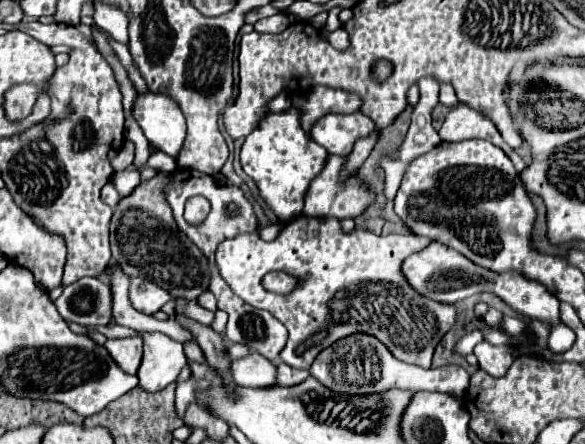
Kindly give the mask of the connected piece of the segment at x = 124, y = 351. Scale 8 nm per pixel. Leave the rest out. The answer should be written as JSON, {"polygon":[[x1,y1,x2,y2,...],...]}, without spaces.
{"polygon":[[114,338,106,340,104,348,110,352,112,360,126,372,126,374,136,374,140,360,142,360,142,338]]}

